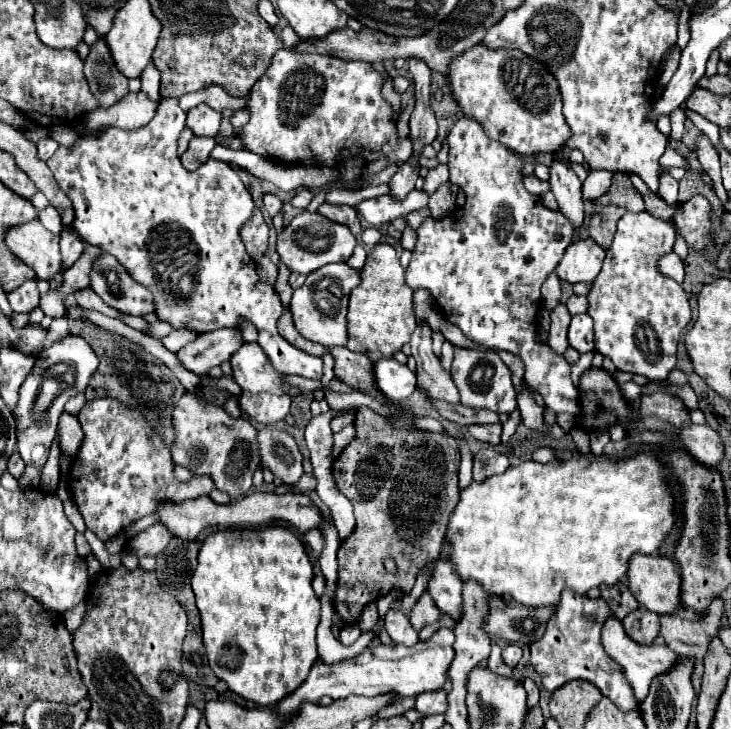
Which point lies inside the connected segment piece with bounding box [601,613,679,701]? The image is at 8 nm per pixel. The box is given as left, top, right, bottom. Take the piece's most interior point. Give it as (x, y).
(641, 663)

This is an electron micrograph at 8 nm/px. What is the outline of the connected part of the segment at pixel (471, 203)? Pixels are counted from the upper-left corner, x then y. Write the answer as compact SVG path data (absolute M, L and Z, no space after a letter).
M461 117L447 139L451 181L465 191L467 201L461 209L443 219L427 217L421 223L413 257L405 271L407 285L411 289L427 289L441 307L445 319L457 325L473 343L485 349L505 349L519 357L525 365L525 383L543 395L545 405L555 413L575 415L575 409L579 409L579 393L571 379L571 365L547 343L539 341L535 323L541 305L541 285L571 243L573 225L561 211L547 209L541 197L531 195L523 187L521 159L499 141L491 141L477 121Z

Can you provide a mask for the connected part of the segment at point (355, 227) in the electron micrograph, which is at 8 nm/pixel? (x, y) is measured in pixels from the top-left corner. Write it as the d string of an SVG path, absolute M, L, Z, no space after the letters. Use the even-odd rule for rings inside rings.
M323 203L319 209L317 209L323 217L335 221L335 223L343 223L351 229L353 235L359 235L363 229L361 229L361 221L359 221L359 215L353 207L349 205L329 205L329 203Z

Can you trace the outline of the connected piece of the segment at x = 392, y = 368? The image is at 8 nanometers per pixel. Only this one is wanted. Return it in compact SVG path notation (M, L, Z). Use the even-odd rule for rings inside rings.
M395 359L375 363L375 383L393 401L405 401L415 391L415 373Z

